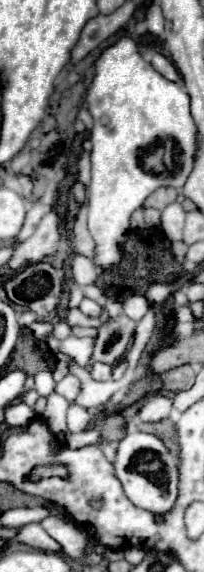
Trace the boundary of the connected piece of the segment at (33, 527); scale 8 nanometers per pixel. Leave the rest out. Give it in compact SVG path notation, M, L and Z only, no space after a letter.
M27 524L21 528L19 536L17 536L17 542L21 544L27 544L35 550L45 550L45 552L57 552L57 554L63 554L63 548L57 540L53 540L43 528L41 524Z

